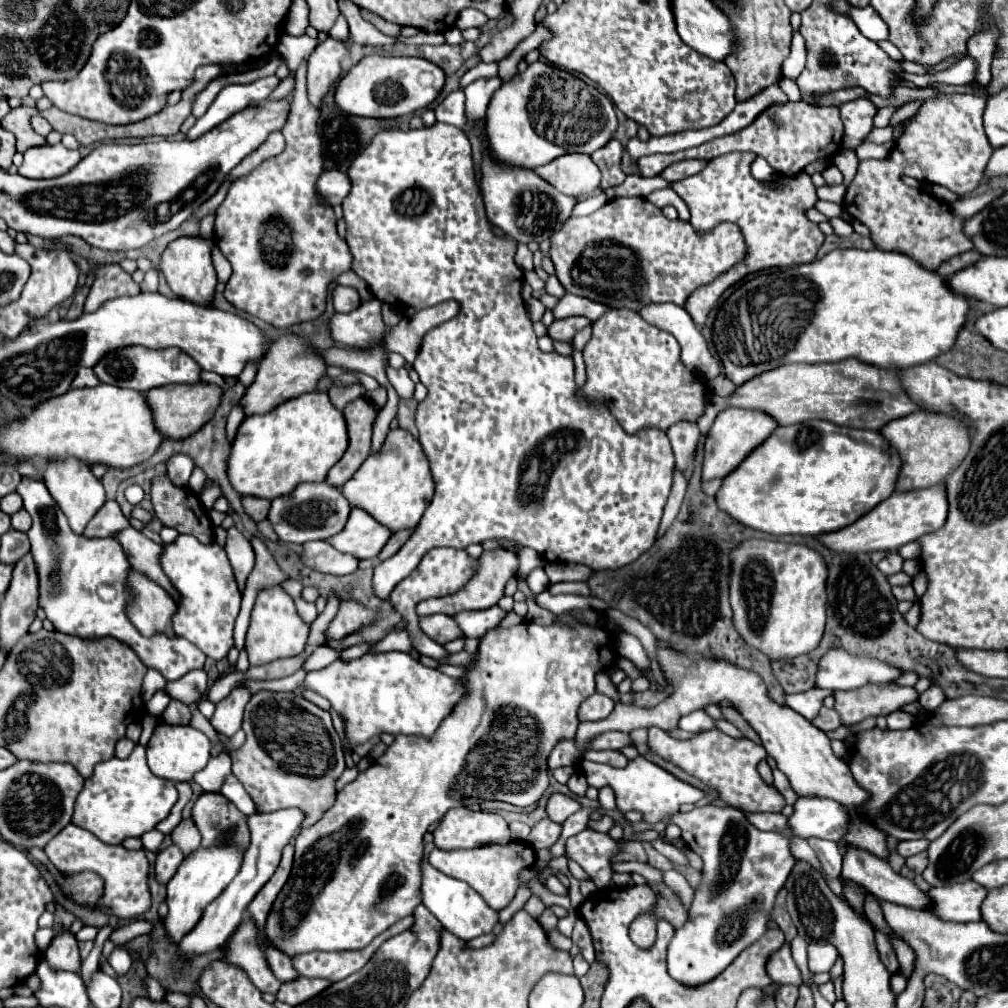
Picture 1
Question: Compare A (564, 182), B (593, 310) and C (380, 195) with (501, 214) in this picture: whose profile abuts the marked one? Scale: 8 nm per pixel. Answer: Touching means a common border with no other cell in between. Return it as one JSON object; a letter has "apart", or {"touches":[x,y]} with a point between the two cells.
{"A":{"touches":[553,186]},"B":"apart","C":{"touches":[484,205]}}

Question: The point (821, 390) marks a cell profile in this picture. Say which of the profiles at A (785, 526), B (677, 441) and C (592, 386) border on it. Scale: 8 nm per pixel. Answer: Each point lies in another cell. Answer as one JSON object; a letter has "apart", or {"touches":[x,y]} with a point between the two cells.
{"A":{"touches":[830,422]},"B":{"touches":[698,428]},"C":{"touches":[704,406]}}

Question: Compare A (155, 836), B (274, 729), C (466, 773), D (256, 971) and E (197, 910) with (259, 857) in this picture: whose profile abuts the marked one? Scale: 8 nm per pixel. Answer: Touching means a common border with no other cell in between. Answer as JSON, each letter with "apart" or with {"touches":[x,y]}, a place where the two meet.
{"A":"apart","B":{"touches":[285,808]},"C":{"touches":[295,835]},"D":{"touches":[234,931]},"E":{"touches":[216,897]}}

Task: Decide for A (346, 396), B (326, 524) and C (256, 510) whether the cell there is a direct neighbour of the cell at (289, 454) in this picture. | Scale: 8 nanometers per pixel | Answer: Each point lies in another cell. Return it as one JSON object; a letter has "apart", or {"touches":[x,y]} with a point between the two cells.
{"A":{"touches":[332,403]},"B":{"touches":[296,487]},"C":{"touches":[258,496]}}

